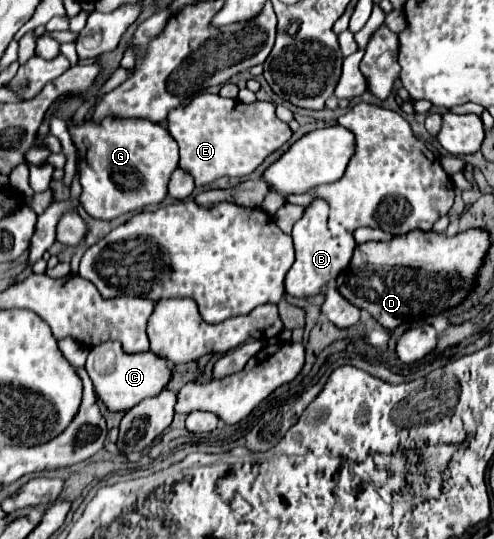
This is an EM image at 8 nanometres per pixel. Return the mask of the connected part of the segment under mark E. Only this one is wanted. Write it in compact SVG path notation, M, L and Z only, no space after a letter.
M196 94L186 106L178 106L168 114L168 132L180 146L180 170L194 178L196 186L204 186L222 176L246 176L264 162L268 154L278 150L292 138L292 130L286 122L276 116L274 102L252 102L244 104L240 100L226 100L218 94Z

